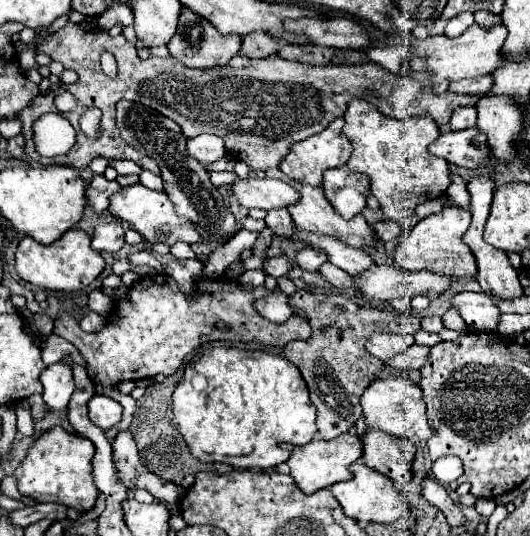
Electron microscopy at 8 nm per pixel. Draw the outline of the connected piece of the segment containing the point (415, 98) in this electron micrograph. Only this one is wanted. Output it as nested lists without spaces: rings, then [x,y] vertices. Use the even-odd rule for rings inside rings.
[[[66,23],[66,27],[56,33],[38,33],[38,53],[46,53],[52,61],[60,61],[66,69],[78,73],[78,81],[74,85],[65,85],[74,97],[78,99],[78,109],[66,113],[64,117],[76,129],[76,145],[60,157],[42,157],[35,150],[31,126],[46,113],[60,114],[51,102],[51,92],[37,95],[20,113],[24,123],[22,133],[28,137],[26,153],[32,161],[42,165],[68,165],[78,171],[88,169],[90,161],[96,157],[104,159],[132,159],[144,169],[158,171],[158,165],[144,155],[138,155],[134,147],[130,147],[116,127],[116,103],[120,99],[140,97],[144,103],[158,103],[158,111],[166,117],[174,117],[174,121],[182,127],[186,137],[196,137],[200,133],[220,135],[226,143],[226,151],[232,153],[234,159],[246,161],[250,169],[268,169],[276,167],[290,147],[310,135],[324,131],[336,117],[342,117],[346,111],[346,103],[354,97],[366,99],[366,91],[372,89],[376,97],[380,97],[380,111],[394,119],[422,117],[428,115],[434,119],[438,127],[450,123],[452,109],[458,105],[476,105],[480,95],[458,95],[458,93],[420,93],[418,81],[412,77],[400,77],[390,73],[388,69],[376,63],[364,65],[328,65],[328,67],[312,67],[306,63],[294,63],[272,55],[270,59],[246,59],[244,55],[234,55],[226,67],[212,69],[190,69],[174,57],[148,57],[138,59],[136,47],[124,39],[124,35],[110,37],[108,31],[102,29],[82,29],[78,23]],[[108,51],[116,57],[118,75],[108,77],[100,67],[100,55]],[[96,107],[102,111],[100,119],[100,135],[86,137],[80,129],[80,117],[86,109]]]

